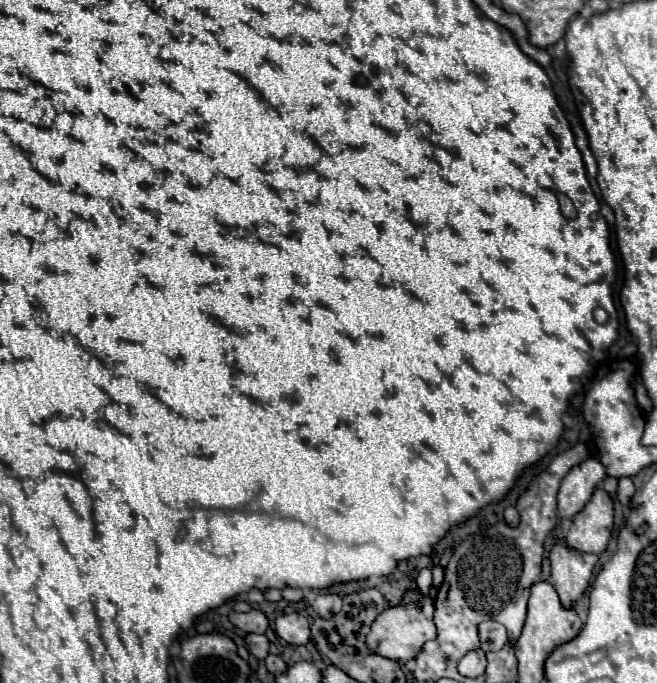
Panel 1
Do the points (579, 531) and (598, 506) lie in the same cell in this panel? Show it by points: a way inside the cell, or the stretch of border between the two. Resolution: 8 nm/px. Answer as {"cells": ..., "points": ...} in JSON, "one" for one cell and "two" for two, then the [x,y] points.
{"cells":"one","points":[[592,521]]}

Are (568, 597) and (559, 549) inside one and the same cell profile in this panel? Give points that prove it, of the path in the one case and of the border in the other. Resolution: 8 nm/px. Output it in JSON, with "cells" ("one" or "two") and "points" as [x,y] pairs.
{"cells":"one","points":[[566,574]]}

